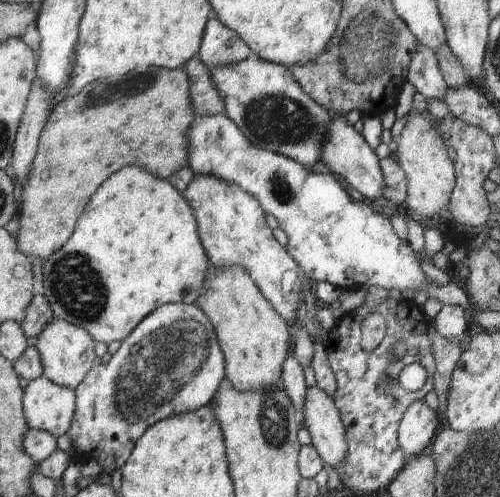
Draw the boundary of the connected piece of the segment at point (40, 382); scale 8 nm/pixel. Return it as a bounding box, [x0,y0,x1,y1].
[23,375,74,438]

